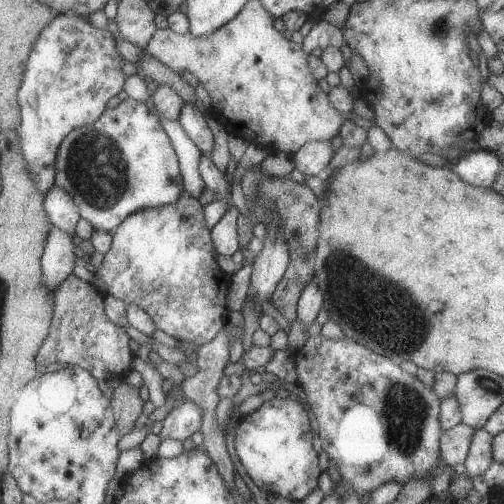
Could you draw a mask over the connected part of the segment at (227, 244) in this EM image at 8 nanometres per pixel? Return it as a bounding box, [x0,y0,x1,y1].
[210,205,240,256]

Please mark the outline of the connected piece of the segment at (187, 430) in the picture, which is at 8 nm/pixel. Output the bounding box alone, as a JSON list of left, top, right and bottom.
[157,400,201,441]

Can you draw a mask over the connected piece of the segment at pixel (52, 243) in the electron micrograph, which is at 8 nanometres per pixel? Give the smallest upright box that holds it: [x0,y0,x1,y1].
[40,226,75,292]

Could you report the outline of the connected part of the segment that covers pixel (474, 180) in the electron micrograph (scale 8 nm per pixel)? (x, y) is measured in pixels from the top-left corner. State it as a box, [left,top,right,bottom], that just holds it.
[451,148,501,188]

